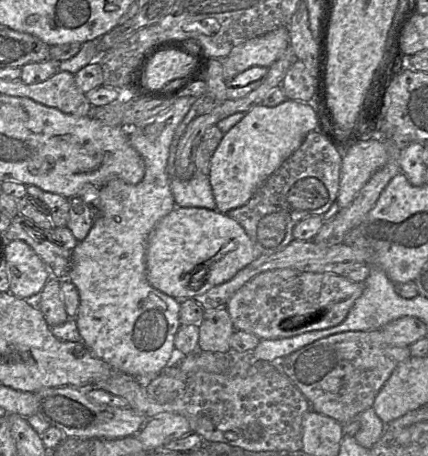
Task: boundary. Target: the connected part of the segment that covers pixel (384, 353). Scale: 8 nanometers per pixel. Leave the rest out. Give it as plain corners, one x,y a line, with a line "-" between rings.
377,329
342,332
319,339
285,357
278,366
304,395
311,410
345,425
372,407
394,369
410,357
408,346
388,344
383,331

